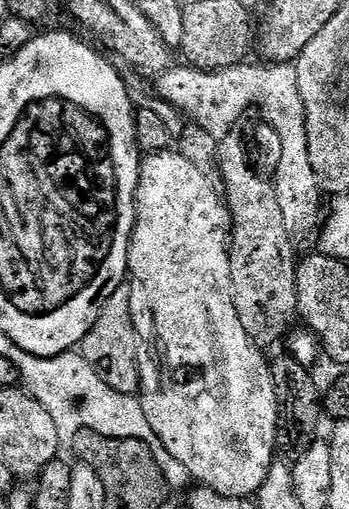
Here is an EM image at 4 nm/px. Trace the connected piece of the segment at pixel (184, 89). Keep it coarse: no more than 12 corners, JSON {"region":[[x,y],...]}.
{"region":[[292,64],[173,65],[164,102],[225,138],[258,103],[282,136],[274,185],[293,231],[321,225]]}

